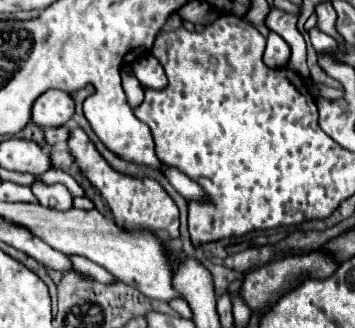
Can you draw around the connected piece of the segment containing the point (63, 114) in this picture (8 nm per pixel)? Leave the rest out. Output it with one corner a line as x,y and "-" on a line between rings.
48,90
32,106
32,122
40,128
64,126
74,116
74,100
68,92

